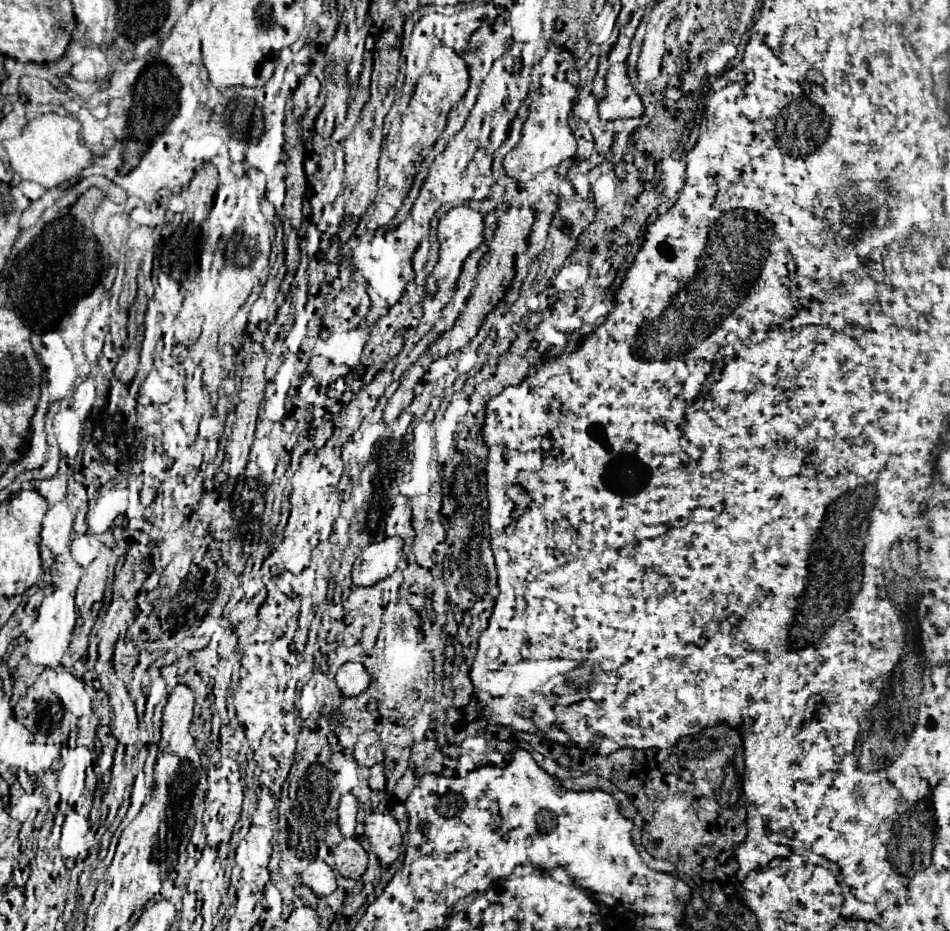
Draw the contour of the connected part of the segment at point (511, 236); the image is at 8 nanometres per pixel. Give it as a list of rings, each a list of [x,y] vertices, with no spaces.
[[[524,207],[524,209],[508,209],[506,213],[502,213],[498,217],[494,237],[488,243],[488,253],[478,263],[478,273],[474,277],[474,285],[472,285],[472,293],[468,297],[468,303],[460,311],[454,327],[438,337],[436,347],[464,347],[476,335],[476,331],[478,331],[480,323],[484,321],[484,317],[490,311],[494,311],[494,307],[498,305],[498,301],[504,297],[506,289],[510,287],[510,283],[514,279],[514,255],[528,249],[526,239],[528,239],[532,223],[534,223],[534,211],[528,209],[528,207]]]

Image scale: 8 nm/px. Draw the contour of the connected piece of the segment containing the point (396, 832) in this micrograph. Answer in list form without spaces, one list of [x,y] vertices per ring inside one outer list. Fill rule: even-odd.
[[[372,811],[364,823],[364,837],[368,839],[370,851],[380,859],[382,867],[390,867],[400,857],[402,833],[392,815]]]

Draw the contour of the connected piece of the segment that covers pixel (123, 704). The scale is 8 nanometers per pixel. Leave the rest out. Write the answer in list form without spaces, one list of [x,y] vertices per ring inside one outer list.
[[[98,661],[98,679],[102,689],[110,697],[110,707],[114,711],[112,721],[112,735],[122,745],[134,745],[138,741],[138,719],[134,703],[124,687],[124,683],[114,673],[110,661]]]

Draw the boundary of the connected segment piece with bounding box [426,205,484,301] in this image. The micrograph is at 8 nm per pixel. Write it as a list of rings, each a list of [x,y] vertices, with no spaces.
[[[458,205],[458,207],[452,207],[450,211],[446,211],[440,221],[438,221],[438,241],[440,241],[440,259],[434,267],[434,271],[430,273],[428,281],[426,281],[426,295],[430,297],[430,301],[450,301],[454,289],[456,289],[456,281],[460,277],[460,271],[462,271],[462,263],[464,259],[482,243],[482,233],[484,233],[484,217],[466,207],[466,205]]]

